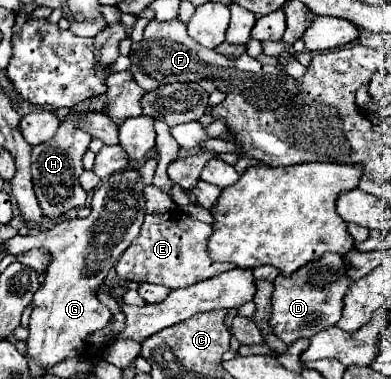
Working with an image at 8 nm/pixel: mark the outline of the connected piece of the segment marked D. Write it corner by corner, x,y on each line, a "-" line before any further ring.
326,253
322,259
308,263
306,267
294,271
290,277
278,275
274,281
272,293
272,313
270,313
270,327
284,345
292,345
298,339
310,339
312,335
332,327
342,317
342,299
350,287
350,279
346,277
346,263
342,255

